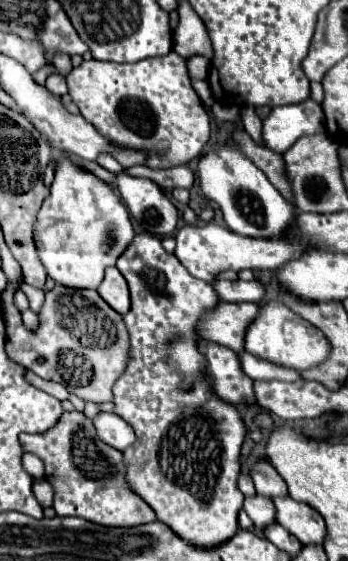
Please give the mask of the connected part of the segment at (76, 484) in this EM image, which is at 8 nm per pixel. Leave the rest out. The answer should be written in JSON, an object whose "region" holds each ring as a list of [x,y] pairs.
{"region":[[[78,410],[64,412],[50,430],[46,430],[42,434],[20,434],[20,444],[22,444],[24,452],[36,454],[44,462],[44,466],[46,466],[44,478],[54,488],[54,504],[52,506],[58,516],[80,516],[80,518],[92,520],[100,526],[118,526],[118,528],[148,524],[148,522],[156,520],[154,510],[130,488],[130,484],[126,480],[124,454],[98,438],[92,418],[88,418],[84,412],[78,412]]]}

